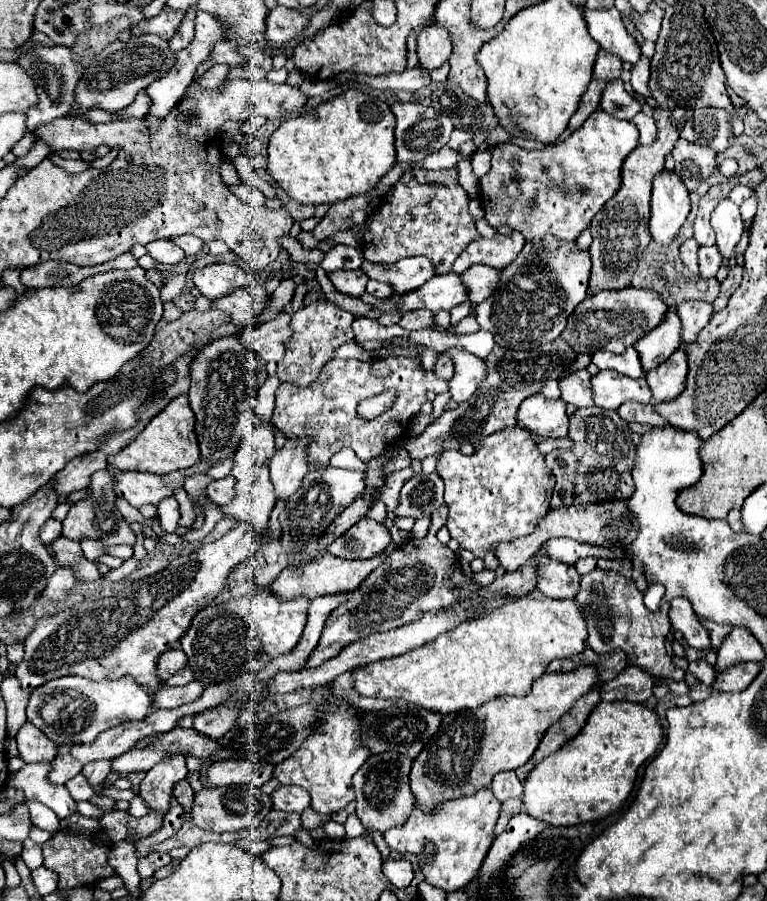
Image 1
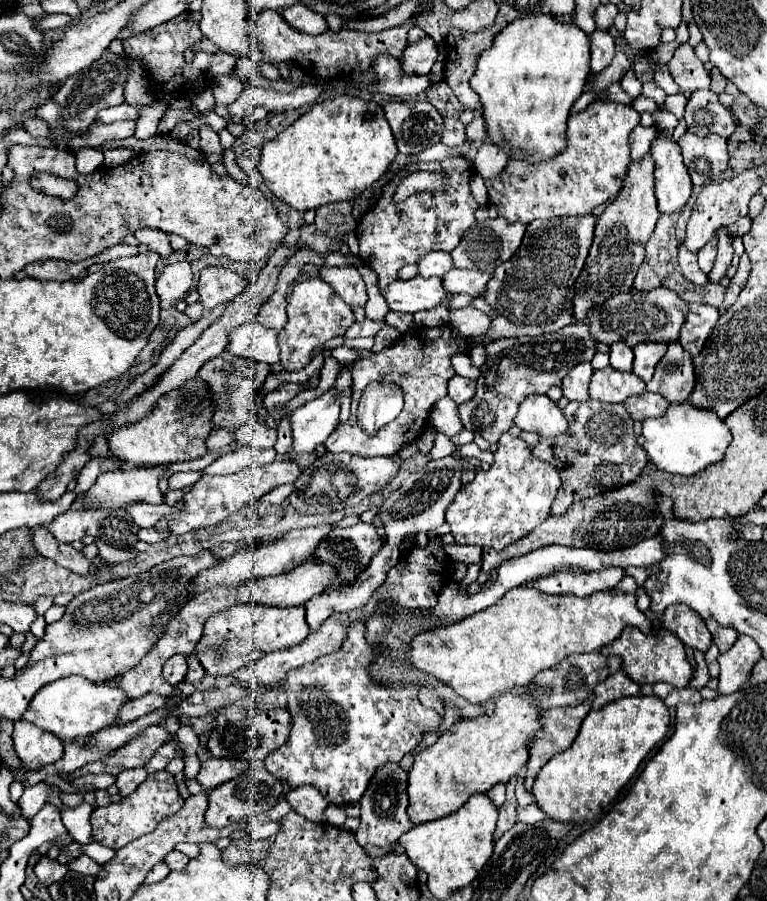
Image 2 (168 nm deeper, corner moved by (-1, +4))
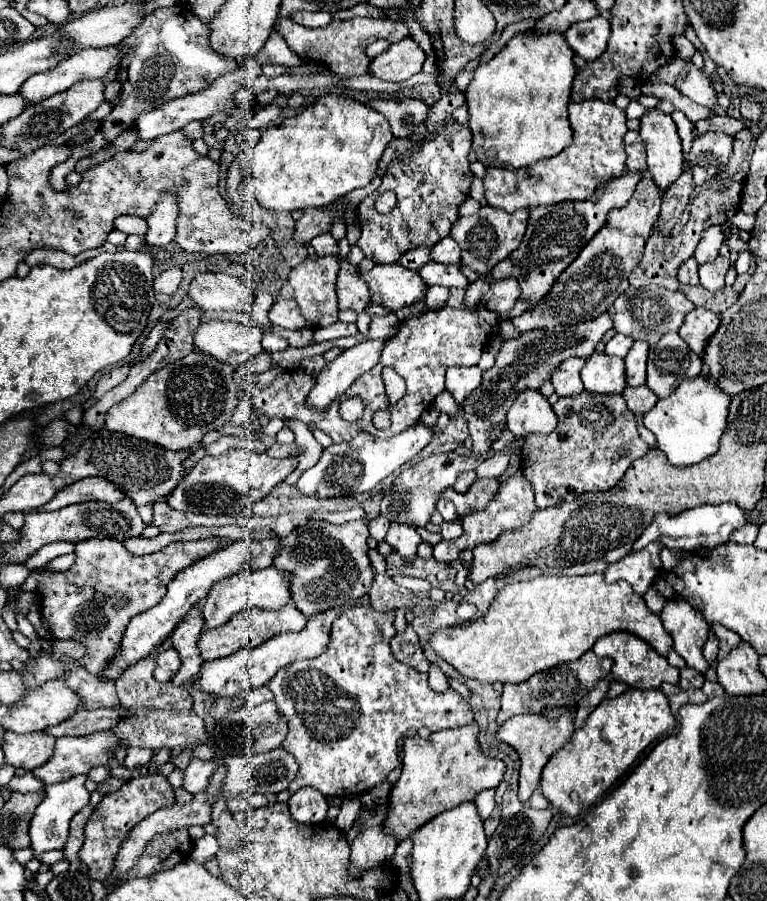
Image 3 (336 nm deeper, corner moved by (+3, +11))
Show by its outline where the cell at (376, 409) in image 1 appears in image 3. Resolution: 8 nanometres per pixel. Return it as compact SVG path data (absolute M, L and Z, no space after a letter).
M422 422L410 426L406 432L390 440L380 440L366 432L360 432L350 442L332 444L330 448L326 448L318 464L302 472L300 480L296 482L296 488L300 490L302 496L310 496L310 498L340 498L348 494L354 496L368 492L376 488L384 478L394 474L398 468L402 468L408 460L412 460L430 442L430 438L432 438L432 430Z

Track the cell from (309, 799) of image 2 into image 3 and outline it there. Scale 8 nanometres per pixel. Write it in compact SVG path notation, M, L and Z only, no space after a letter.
M304 786L298 792L294 792L292 798L288 800L288 806L290 806L292 818L300 824L322 822L326 818L328 808L330 808L326 804L326 796L312 786Z

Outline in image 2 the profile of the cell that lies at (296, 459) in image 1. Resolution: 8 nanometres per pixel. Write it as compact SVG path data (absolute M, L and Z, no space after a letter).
M330 387L324 395L300 405L290 417L294 435L292 453L314 451L318 443L324 443L338 425L338 415L340 397L336 387Z

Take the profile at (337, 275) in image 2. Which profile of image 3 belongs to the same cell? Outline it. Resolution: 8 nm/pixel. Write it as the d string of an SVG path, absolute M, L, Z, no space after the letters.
M340 260L338 270L338 282L336 282L336 294L338 294L338 308L340 310L354 310L362 312L370 302L370 292L366 286L366 280L358 276L358 268L350 264L348 260Z

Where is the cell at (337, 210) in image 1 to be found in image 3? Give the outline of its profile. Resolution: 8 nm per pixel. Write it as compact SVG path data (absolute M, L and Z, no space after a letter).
M274 302L268 318L276 328L288 328L288 330L302 328L302 314L298 312L298 306L294 302Z

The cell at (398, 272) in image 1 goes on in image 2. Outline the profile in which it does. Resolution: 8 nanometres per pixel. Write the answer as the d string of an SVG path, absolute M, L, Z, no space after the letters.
M430 251L420 259L418 265L422 277L444 277L454 267L450 253L444 251Z

